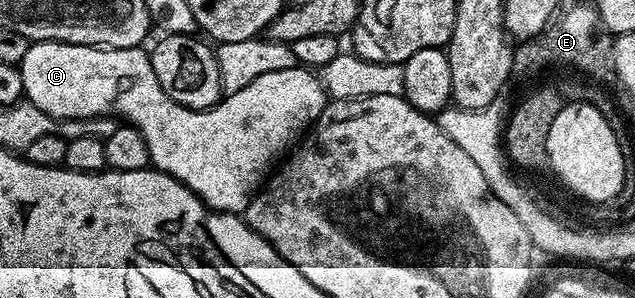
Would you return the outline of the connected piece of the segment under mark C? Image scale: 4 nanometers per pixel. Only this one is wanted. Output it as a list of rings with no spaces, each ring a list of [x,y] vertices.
[[[32,43],[26,57],[22,57],[18,65],[22,73],[24,99],[38,105],[42,113],[50,113],[50,117],[55,119],[89,119],[111,115],[127,121],[142,133],[146,149],[150,149],[151,166],[157,171],[165,171],[179,183],[185,183],[214,211],[245,211],[252,196],[273,174],[278,160],[293,150],[297,140],[315,124],[316,118],[330,102],[321,76],[297,65],[290,69],[278,69],[274,73],[262,73],[262,77],[254,77],[246,89],[238,89],[238,93],[233,95],[225,94],[214,107],[195,111],[171,99],[162,85],[158,85],[158,77],[154,77],[152,68],[152,56],[144,50],[143,46],[114,49],[73,43]]]

